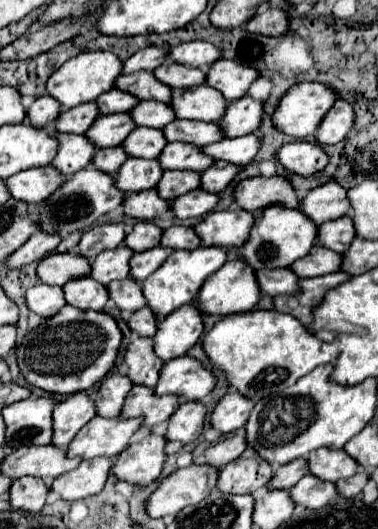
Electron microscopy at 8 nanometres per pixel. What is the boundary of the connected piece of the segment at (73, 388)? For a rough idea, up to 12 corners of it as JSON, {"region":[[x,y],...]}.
{"region":[[64,306],[18,346],[28,384],[92,388],[122,342],[106,312]]}

